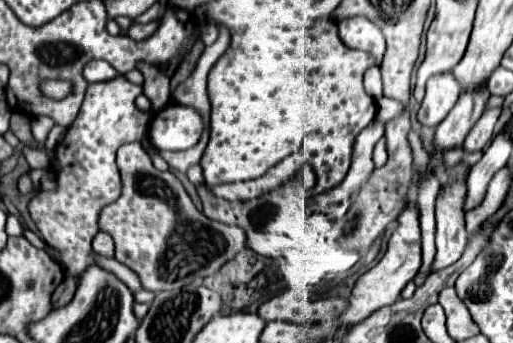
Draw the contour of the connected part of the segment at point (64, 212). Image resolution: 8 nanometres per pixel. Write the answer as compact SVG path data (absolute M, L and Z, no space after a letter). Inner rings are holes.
M124 76L90 84L74 126L66 130L66 138L56 150L52 172L56 174L58 190L38 192L28 204L30 216L44 236L44 242L60 252L60 264L66 276L78 278L88 266L96 264L90 242L98 232L98 214L121 194L116 150L122 144L142 140L150 124L150 114L140 112L134 104L138 94L142 94L142 86L124 80Z

